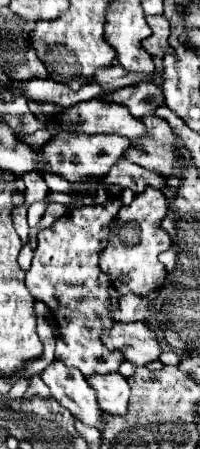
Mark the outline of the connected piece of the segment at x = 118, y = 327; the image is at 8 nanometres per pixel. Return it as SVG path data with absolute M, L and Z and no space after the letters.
M145 322L113 324L109 332L101 334L101 342L111 352L119 350L127 362L137 364L137 366L145 366L157 360L161 354L157 336Z

